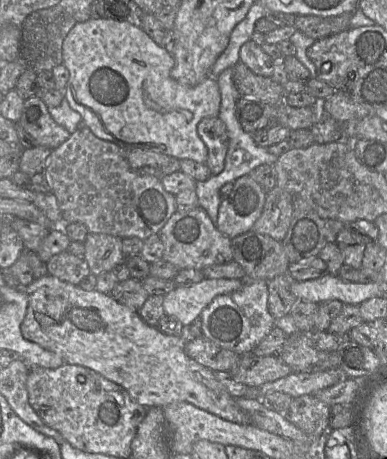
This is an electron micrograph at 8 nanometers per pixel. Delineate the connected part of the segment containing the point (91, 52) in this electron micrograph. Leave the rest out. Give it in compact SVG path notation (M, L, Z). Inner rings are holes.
M90 18L77 23L63 41L62 59L69 71L64 97L96 137L123 149L151 150L179 160L207 162L208 149L197 127L202 119L219 116L221 93L215 77L208 76L195 86L177 82L171 76L172 53L158 45L141 27L106 18Z

